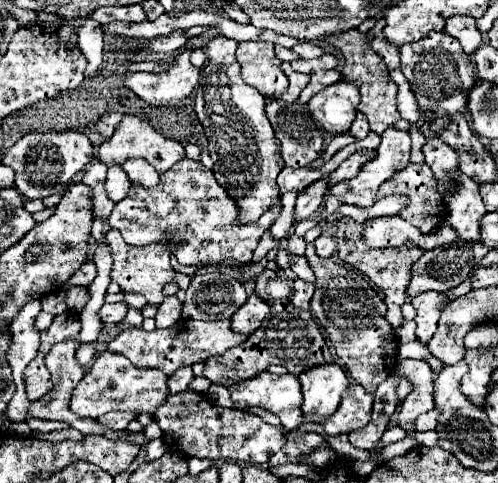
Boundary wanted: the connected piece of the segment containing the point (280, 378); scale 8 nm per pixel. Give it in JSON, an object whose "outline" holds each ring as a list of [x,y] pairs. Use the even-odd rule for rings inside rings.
{"outline":[[[263,371],[263,373],[259,373],[259,375],[253,377],[253,379],[245,379],[245,381],[239,381],[239,383],[235,383],[235,385],[231,385],[231,387],[229,387],[229,393],[231,393],[231,399],[233,399],[233,403],[235,403],[235,409],[247,411],[247,407],[261,407],[261,409],[265,409],[265,411],[277,415],[281,424],[288,431],[294,430],[303,422],[303,419],[301,419],[303,418],[301,413],[303,401],[301,385],[299,385],[297,377],[291,375],[291,373],[275,375],[275,373]]]}

